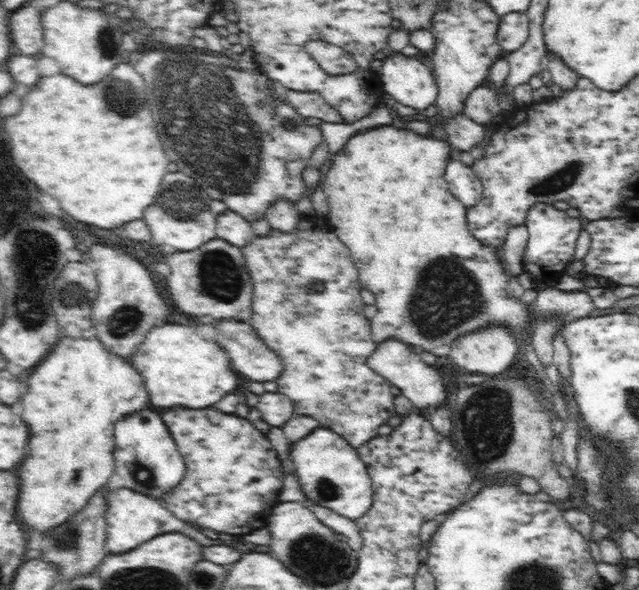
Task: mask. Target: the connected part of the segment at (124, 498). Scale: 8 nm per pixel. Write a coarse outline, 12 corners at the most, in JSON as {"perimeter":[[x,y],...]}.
{"perimeter":[[107,491],[108,554],[124,554],[162,533],[211,540],[157,497]]}

